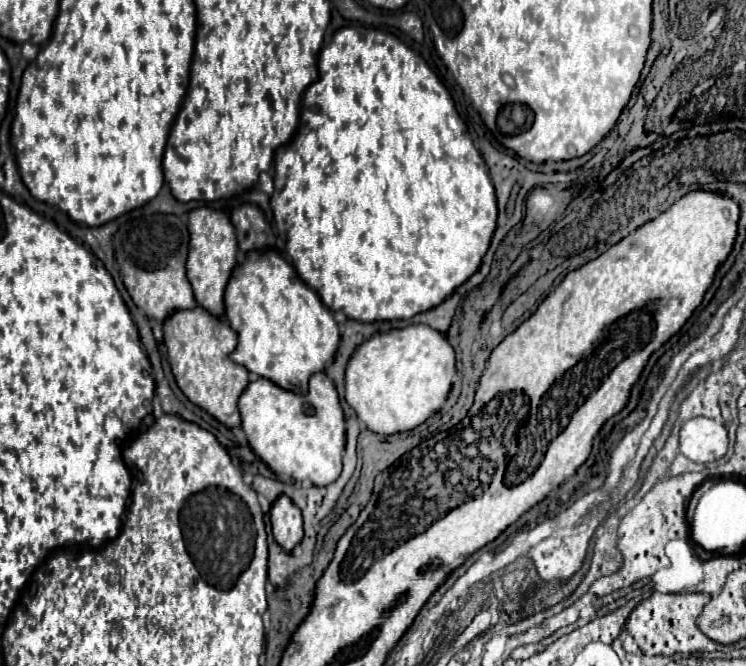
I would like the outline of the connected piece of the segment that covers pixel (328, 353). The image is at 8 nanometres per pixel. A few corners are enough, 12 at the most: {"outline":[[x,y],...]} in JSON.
{"outline":[[273,250],[225,288],[231,360],[289,392],[335,360],[331,310]]}

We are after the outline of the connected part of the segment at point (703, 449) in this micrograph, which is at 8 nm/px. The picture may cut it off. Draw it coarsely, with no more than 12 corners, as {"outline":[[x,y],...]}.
{"outline":[[711,418],[681,426],[679,450],[709,464],[727,454],[727,428]]}

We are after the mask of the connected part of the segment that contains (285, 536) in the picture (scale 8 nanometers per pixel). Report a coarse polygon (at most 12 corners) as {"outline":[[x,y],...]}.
{"outline":[[279,496],[269,518],[277,544],[285,552],[303,540],[299,508]]}

